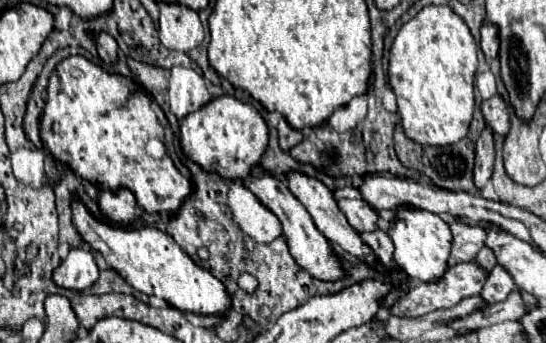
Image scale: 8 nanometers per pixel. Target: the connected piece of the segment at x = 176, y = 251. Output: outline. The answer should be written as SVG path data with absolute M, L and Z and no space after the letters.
M79 200L73 202L73 224L81 238L91 246L91 250L101 252L107 264L115 268L135 290L163 298L167 304L181 312L205 316L229 310L231 300L227 300L227 290L223 284L219 284L219 280L215 280L215 276L211 276L207 270L199 268L165 232L157 228L127 230L103 224L95 220Z

